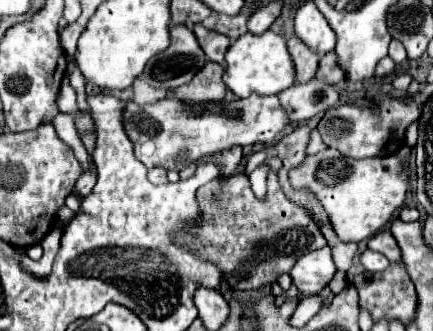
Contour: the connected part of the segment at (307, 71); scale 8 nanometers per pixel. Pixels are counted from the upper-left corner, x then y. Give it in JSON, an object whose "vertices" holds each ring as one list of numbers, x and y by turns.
{"vertices":[[296,36,288,40,288,50,296,64,296,82,312,80,316,76,320,56,316,52,310,52,310,48,306,48,306,44,302,44,302,40,298,40]]}

